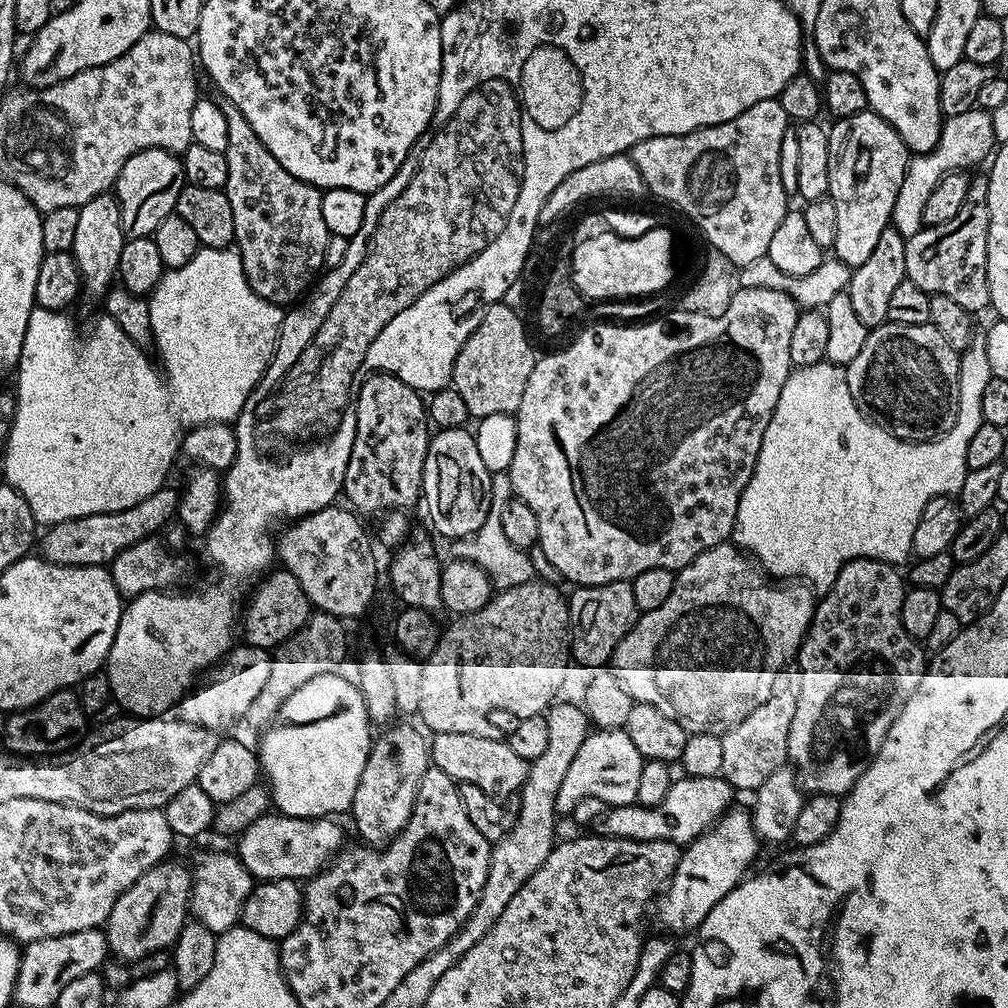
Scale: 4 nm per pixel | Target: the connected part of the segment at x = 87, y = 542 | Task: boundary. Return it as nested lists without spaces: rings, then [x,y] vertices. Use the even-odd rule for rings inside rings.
[[[174,487],[159,488],[150,498],[142,498],[138,506],[107,512],[106,514],[90,514],[86,518],[74,518],[61,524],[51,525],[48,532],[39,537],[38,552],[43,559],[49,560],[62,568],[90,568],[104,566],[113,560],[122,550],[134,546],[134,542],[155,537],[156,531],[176,516],[178,492]],[[44,536],[44,537],[43,537]]]

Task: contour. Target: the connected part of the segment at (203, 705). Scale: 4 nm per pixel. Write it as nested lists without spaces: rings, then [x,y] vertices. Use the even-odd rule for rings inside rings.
[[[241,643],[228,649],[228,655],[223,661],[207,673],[209,684],[193,687],[191,691],[180,699],[178,705],[179,719],[202,726],[210,731],[220,734],[223,728],[231,724],[241,723],[244,720],[246,710],[250,710],[251,704],[262,685],[270,675],[273,653],[266,648],[255,648],[249,644]]]

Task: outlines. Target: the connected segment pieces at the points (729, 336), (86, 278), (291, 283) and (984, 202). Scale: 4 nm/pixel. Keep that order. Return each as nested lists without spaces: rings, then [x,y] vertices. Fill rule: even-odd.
[[[740,288],[738,294],[730,302],[730,306],[720,316],[707,316],[706,314],[694,314],[683,310],[668,312],[665,316],[660,316],[657,320],[652,320],[649,324],[592,324],[589,328],[584,328],[580,332],[580,337],[573,342],[569,348],[564,348],[561,352],[552,352],[549,356],[541,355],[536,361],[534,370],[530,370],[530,378],[526,382],[526,391],[522,393],[522,406],[518,406],[514,417],[517,426],[517,446],[514,448],[513,460],[510,462],[507,473],[512,483],[512,492],[515,499],[526,502],[530,510],[538,517],[538,547],[542,554],[558,570],[565,581],[573,580],[573,585],[587,586],[589,584],[609,584],[615,580],[631,581],[632,577],[642,574],[642,570],[651,568],[671,568],[679,570],[685,568],[698,554],[710,550],[714,546],[725,543],[732,535],[732,528],[736,524],[738,514],[738,502],[754,474],[754,466],[758,462],[758,454],[762,450],[762,438],[766,434],[766,426],[770,426],[770,418],[778,406],[778,398],[782,394],[782,386],[786,386],[788,373],[793,371],[790,362],[790,337],[794,331],[794,322],[798,322],[801,309],[796,303],[796,299],[789,292],[782,290],[770,290],[769,288]]]
[[[111,195],[96,196],[86,202],[78,214],[78,227],[74,233],[71,254],[80,271],[80,286],[83,295],[96,302],[103,301],[109,288],[113,287],[120,270],[122,246],[126,239],[120,221],[120,208]]]
[[[221,103],[220,110],[226,118],[228,139],[228,145],[223,152],[228,173],[226,186],[222,191],[230,198],[230,210],[234,213],[234,248],[242,258],[246,282],[252,287],[254,294],[258,294],[258,298],[266,298],[266,302],[281,306],[295,305],[309,291],[308,283],[317,279],[316,271],[326,264],[330,237],[326,222],[322,219],[321,189],[313,188],[311,184],[294,178],[294,174],[286,171],[278,158],[274,158],[274,154],[270,154],[270,150],[262,146],[258,134],[250,130],[250,122],[242,118],[242,114],[233,104]]]
[[[973,175],[968,185],[966,202],[950,222],[938,226],[923,227],[905,239],[906,270],[904,275],[914,286],[922,286],[929,294],[950,294],[954,302],[966,306],[966,310],[979,314],[991,305],[988,285],[988,178]]]

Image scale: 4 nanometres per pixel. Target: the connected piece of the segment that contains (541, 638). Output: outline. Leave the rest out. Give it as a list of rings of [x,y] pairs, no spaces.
[[[540,578],[527,580],[525,584],[497,591],[482,610],[453,619],[453,624],[441,631],[434,654],[423,661],[418,720],[429,733],[478,734],[478,738],[499,740],[499,726],[488,721],[491,712],[509,712],[516,720],[547,713],[559,697],[556,695],[570,665],[568,600],[560,590]]]

